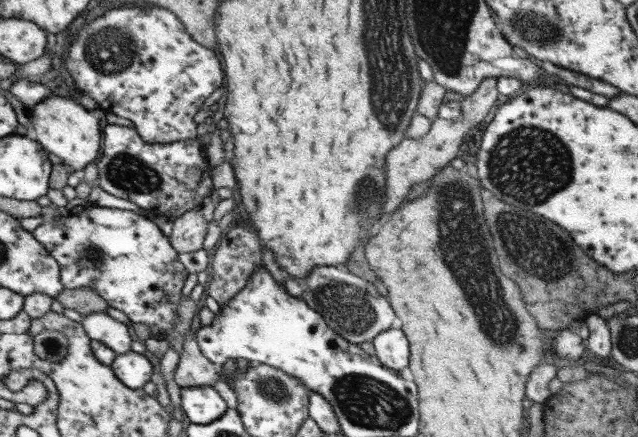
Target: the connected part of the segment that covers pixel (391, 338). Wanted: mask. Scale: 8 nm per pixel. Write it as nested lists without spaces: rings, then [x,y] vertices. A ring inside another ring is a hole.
[[[386,329],[371,340],[375,357],[388,369],[400,372],[409,363],[409,345],[401,329]]]

